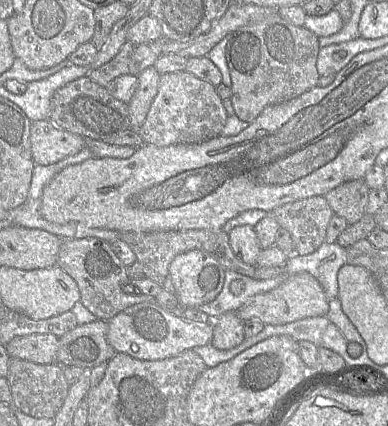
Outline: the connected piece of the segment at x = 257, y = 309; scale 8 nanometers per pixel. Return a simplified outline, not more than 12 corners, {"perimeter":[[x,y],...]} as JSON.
{"perimeter":[[299,272],[251,297],[236,314],[282,325],[326,316],[317,279]]}

